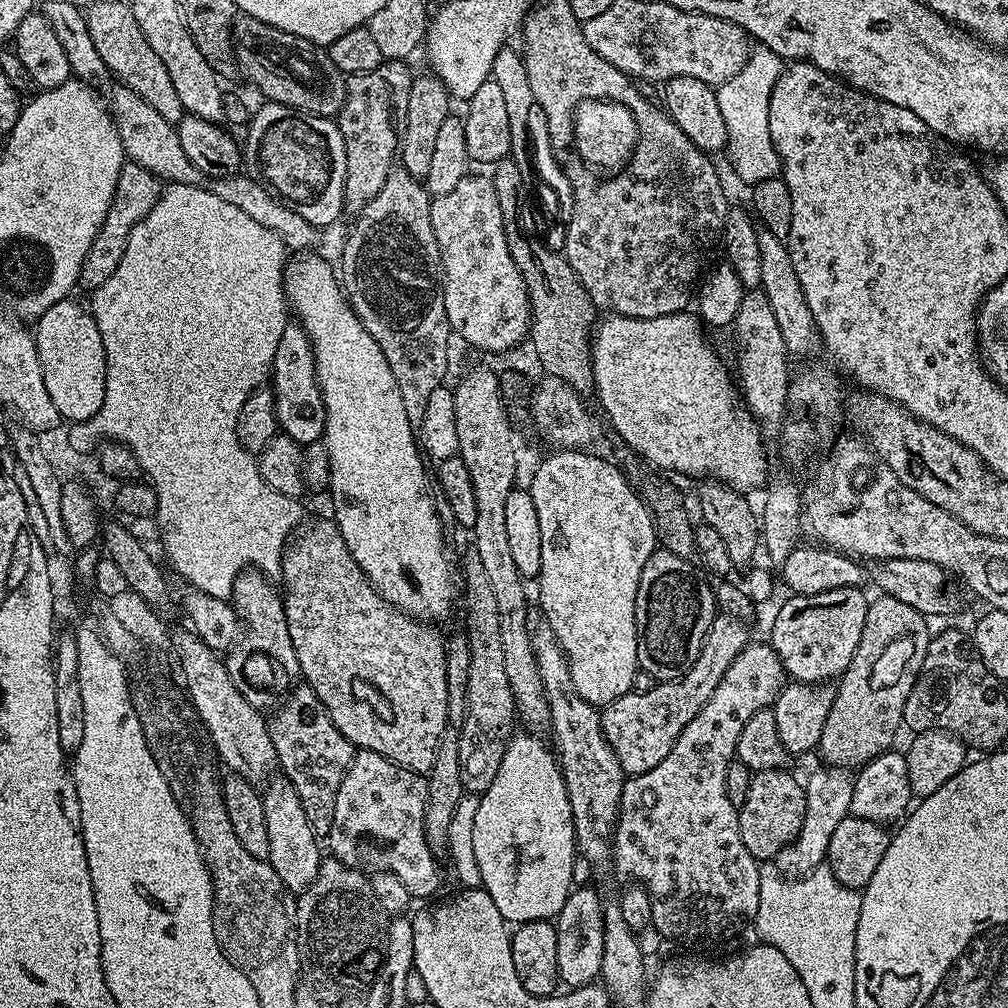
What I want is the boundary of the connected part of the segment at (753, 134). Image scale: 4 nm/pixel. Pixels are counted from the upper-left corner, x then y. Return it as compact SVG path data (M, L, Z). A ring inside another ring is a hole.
M756 44L749 51L742 70L716 88L718 106L722 109L722 118L726 118L726 157L740 180L755 182L781 175L780 156L770 138L770 94L785 67L785 61L774 54L774 50L765 44Z

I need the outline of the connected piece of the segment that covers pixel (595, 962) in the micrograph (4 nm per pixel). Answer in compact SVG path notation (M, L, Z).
M579 888L569 892L562 910L554 918L558 934L559 983L568 990L585 988L599 977L604 949L602 899L600 900L599 894L592 888Z

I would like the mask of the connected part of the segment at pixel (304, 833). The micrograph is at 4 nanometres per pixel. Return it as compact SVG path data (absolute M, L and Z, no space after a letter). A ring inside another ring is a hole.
M273 775L263 785L262 795L266 810L266 830L270 833L270 854L267 861L278 874L278 878L282 878L288 891L299 894L310 886L310 882L314 882L318 874L322 859L321 841L310 826L310 821L306 819L306 810L302 810L302 798L298 798L298 790L294 790L287 776Z

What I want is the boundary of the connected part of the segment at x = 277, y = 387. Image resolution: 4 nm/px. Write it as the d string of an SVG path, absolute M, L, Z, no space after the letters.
M290 322L286 330L282 330L278 350L274 350L270 387L272 396L276 399L276 423L279 431L301 446L319 441L324 435L326 410L320 383L316 377L312 342L299 322Z

